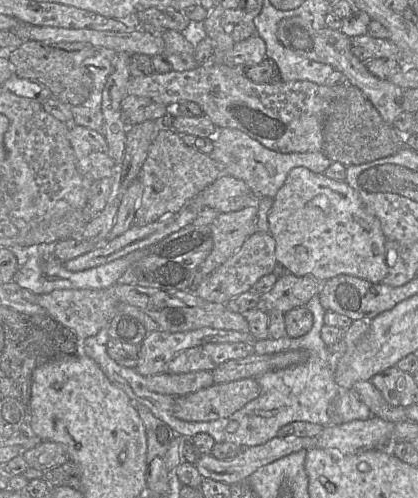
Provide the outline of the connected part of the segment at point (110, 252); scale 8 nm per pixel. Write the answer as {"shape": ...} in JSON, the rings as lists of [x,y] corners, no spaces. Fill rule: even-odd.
{"shape":[[[196,195],[193,199],[188,200],[178,211],[168,213],[160,219],[146,225],[134,224],[123,234],[113,239],[106,239],[101,243],[100,246],[94,248],[93,250],[72,260],[64,262],[64,266],[69,271],[82,271],[120,259],[135,250],[142,249],[157,243],[158,241],[178,230],[180,227],[187,227],[188,225],[192,224],[198,213],[204,208],[205,207],[201,201],[201,196]]]}

